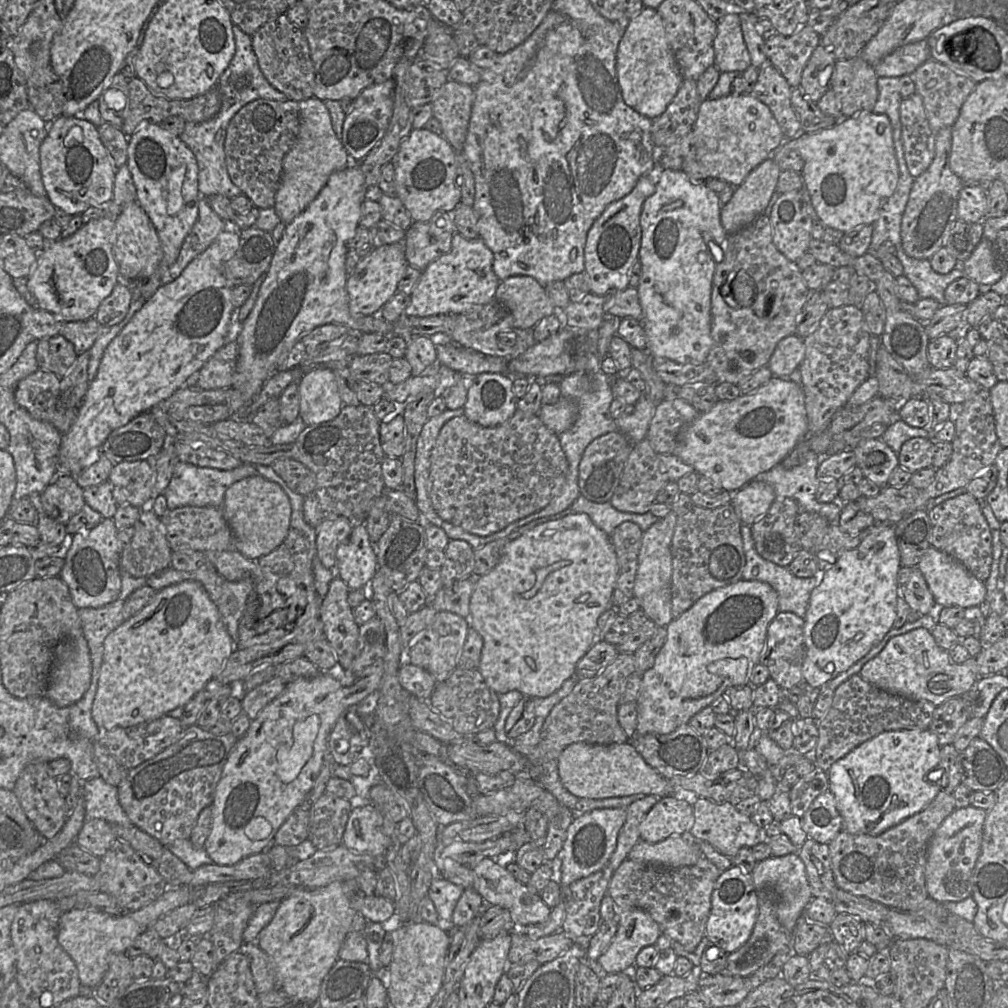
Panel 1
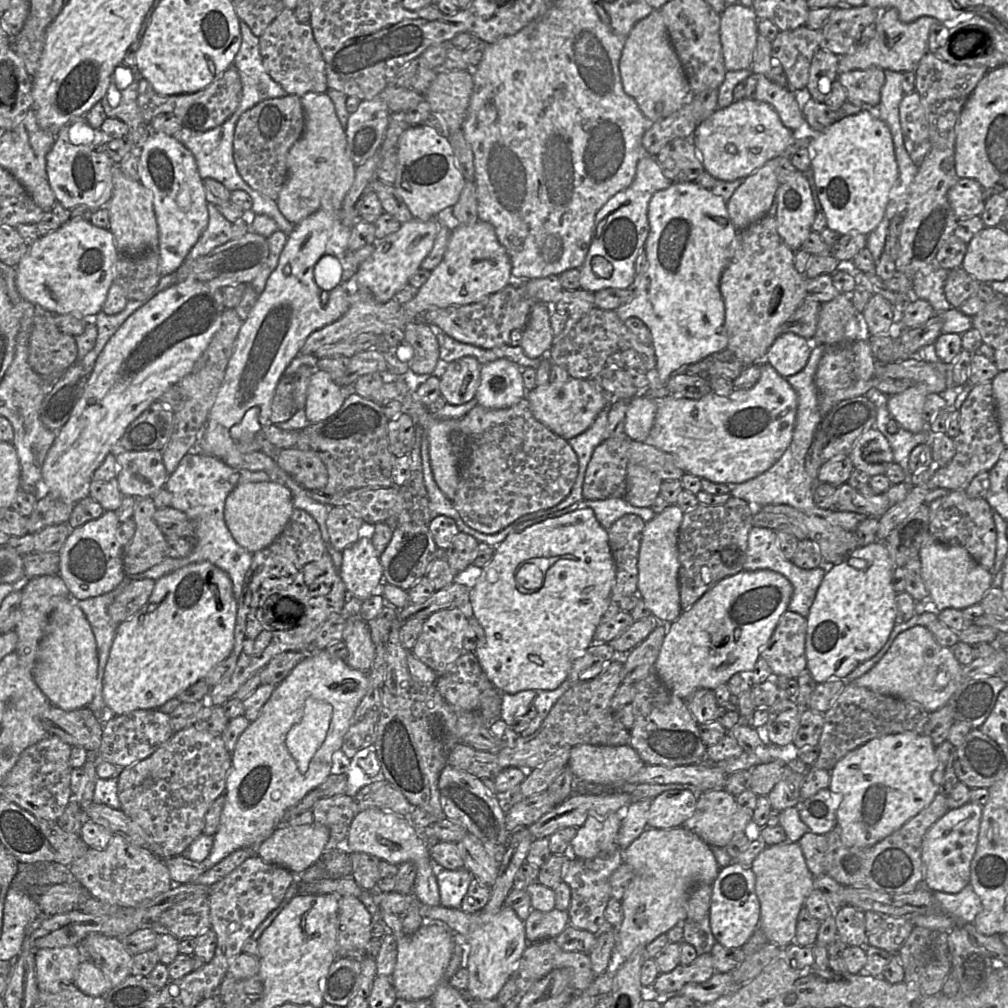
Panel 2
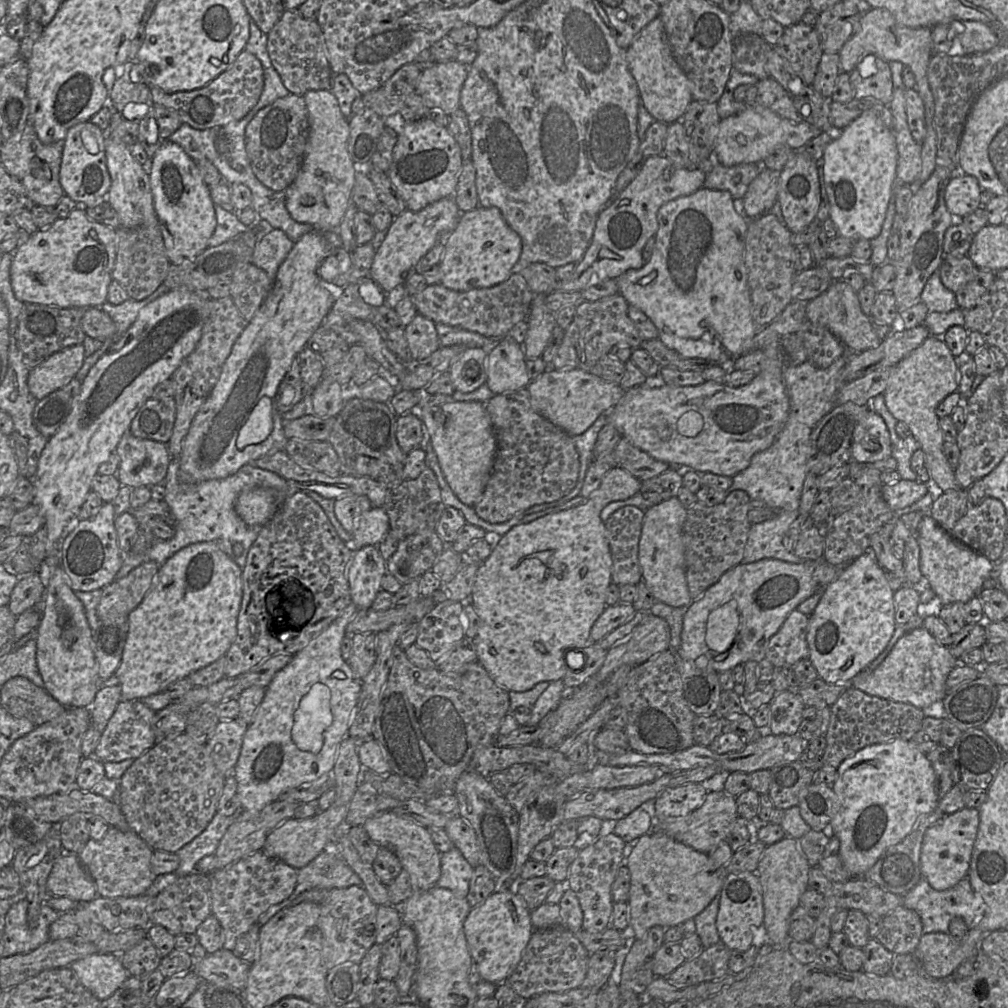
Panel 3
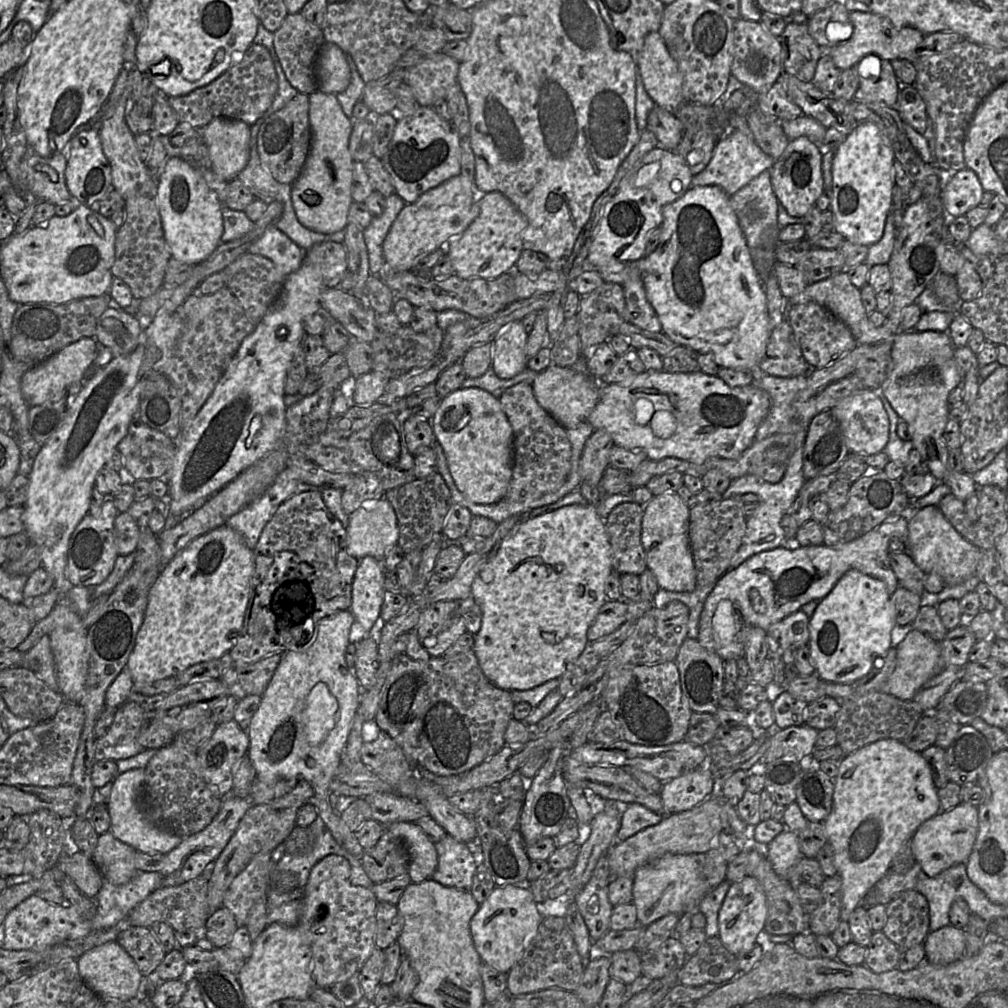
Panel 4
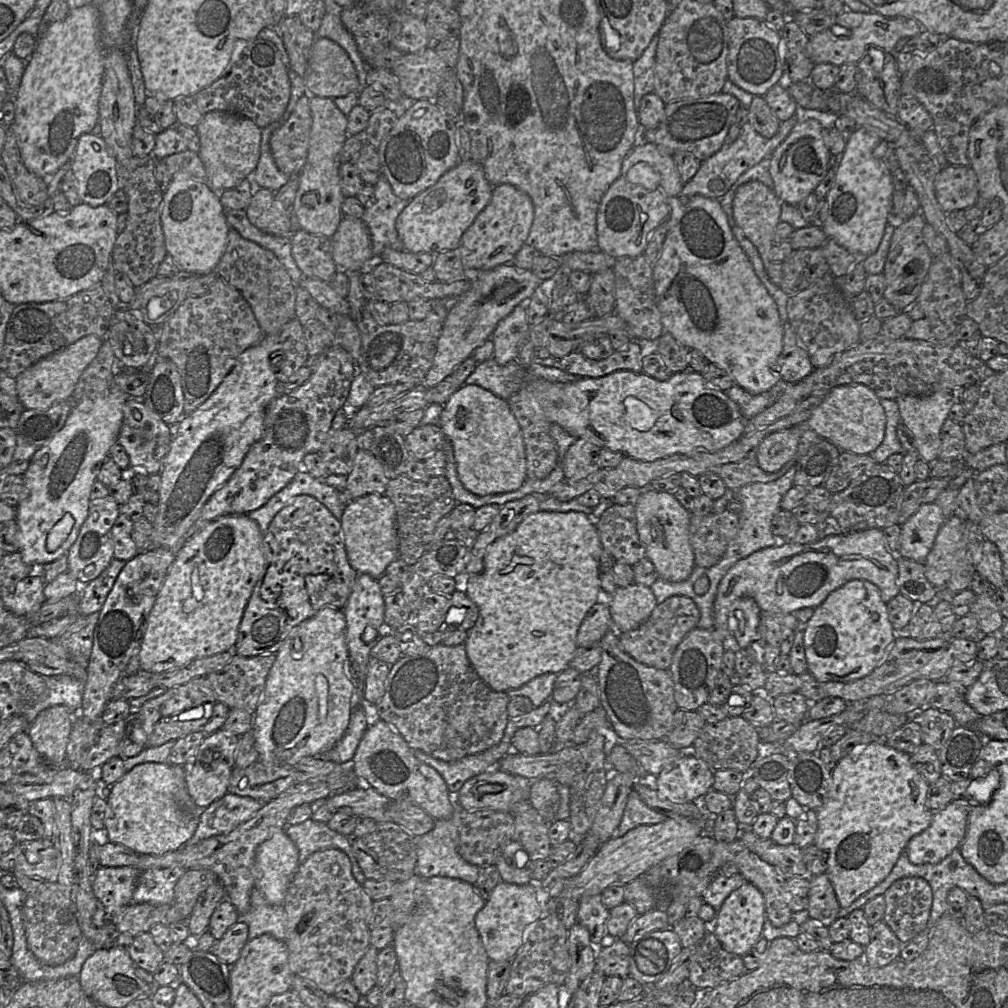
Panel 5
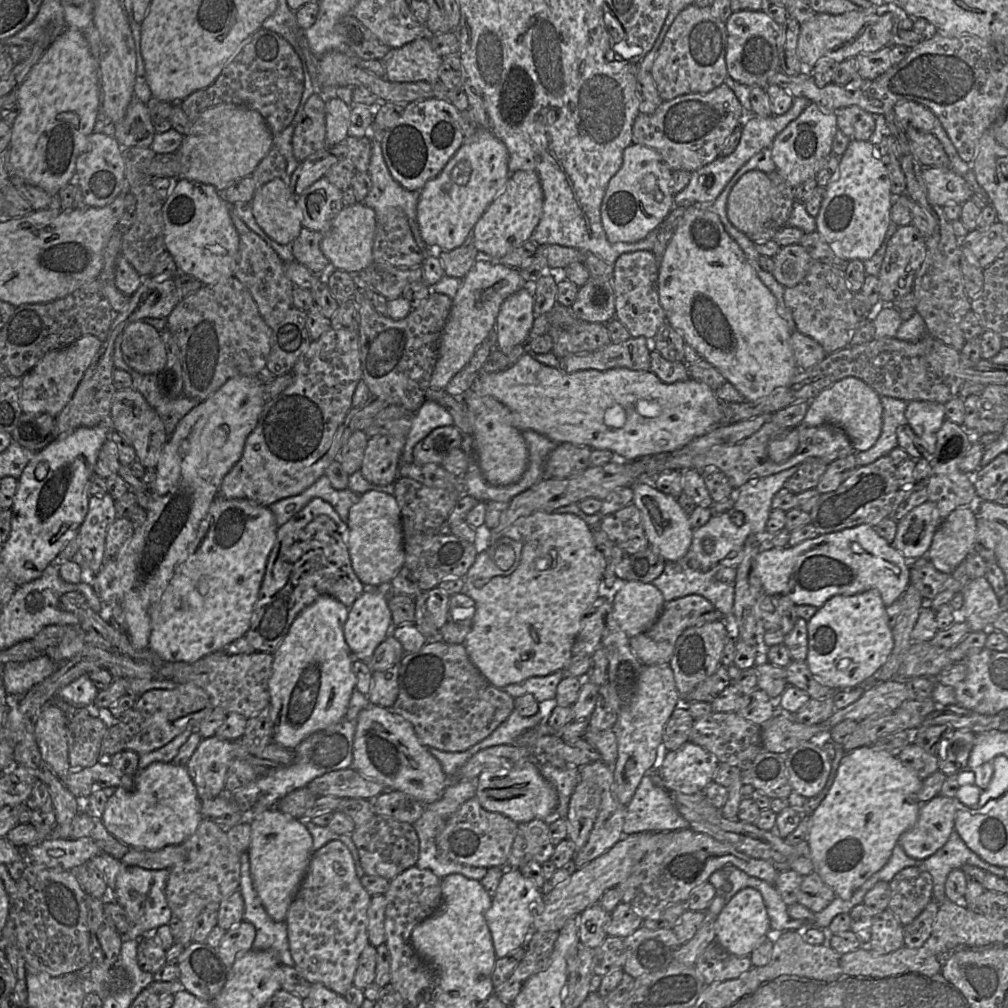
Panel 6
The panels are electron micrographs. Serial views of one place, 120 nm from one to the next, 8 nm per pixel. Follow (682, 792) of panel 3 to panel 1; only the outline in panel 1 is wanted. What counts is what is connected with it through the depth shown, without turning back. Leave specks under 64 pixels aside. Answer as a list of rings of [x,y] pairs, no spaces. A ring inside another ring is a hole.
[[[666,795],[657,801],[640,823],[640,839],[656,843],[674,833],[690,834],[693,824],[693,806],[674,795]]]

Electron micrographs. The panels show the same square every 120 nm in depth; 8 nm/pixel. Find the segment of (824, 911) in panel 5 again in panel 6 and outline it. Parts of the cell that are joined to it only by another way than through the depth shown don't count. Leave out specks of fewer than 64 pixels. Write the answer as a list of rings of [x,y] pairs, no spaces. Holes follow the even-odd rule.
[[[815,871],[802,877],[797,902],[813,913],[825,909],[835,897],[835,892]]]

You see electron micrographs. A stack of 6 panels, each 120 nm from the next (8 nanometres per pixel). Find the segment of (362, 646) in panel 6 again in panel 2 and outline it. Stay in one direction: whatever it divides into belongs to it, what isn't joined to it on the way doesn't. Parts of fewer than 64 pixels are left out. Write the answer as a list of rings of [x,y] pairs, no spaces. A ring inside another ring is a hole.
[[[369,528],[364,535],[342,551],[339,574],[350,594],[362,602],[376,593],[383,581],[383,568],[372,540]]]

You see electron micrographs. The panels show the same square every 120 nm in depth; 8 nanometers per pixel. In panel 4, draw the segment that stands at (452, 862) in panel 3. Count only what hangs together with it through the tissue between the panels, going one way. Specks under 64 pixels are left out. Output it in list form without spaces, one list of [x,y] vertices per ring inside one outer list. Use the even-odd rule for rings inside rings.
[[[449,834],[435,844],[438,866],[431,879],[447,887],[470,891],[479,858],[473,844],[456,840]]]

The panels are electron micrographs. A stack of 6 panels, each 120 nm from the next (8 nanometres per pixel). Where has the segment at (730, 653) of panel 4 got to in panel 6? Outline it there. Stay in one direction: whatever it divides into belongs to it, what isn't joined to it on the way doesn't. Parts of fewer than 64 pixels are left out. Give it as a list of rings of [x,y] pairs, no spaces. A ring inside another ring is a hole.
[[[868,524],[822,534],[794,547],[766,546],[755,559],[755,575],[767,595],[786,596],[796,605],[821,608],[835,595],[878,590],[886,607],[901,599],[910,584],[910,562]]]

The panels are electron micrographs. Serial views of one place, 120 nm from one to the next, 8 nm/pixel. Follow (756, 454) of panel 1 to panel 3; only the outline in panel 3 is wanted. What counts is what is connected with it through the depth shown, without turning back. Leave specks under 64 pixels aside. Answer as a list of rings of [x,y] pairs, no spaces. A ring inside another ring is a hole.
[[[772,341],[763,348],[766,356],[764,369],[754,379],[743,386],[731,387],[713,381],[705,381],[697,386],[674,387],[664,384],[659,387],[647,387],[644,384],[625,391],[620,401],[605,414],[623,438],[632,445],[646,452],[654,459],[665,462],[679,471],[691,469],[698,473],[710,472],[733,477],[745,470],[753,455],[769,448],[785,425],[790,403],[785,384],[783,369],[787,365],[786,353],[780,346],[781,341]],[[688,411],[697,411],[703,418],[703,428],[695,437],[681,435],[677,429],[679,418]],[[658,421],[666,421],[671,428],[671,436],[662,440],[655,429]]]

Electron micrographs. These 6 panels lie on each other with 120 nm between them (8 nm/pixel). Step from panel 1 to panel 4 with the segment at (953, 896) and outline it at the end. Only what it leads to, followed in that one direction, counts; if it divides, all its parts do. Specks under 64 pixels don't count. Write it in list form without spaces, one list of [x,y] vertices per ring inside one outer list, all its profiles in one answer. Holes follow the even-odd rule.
[[[960,803],[948,811],[940,811],[925,821],[912,835],[909,846],[916,863],[928,877],[936,877],[945,869],[966,863],[978,832],[978,809],[967,803]]]

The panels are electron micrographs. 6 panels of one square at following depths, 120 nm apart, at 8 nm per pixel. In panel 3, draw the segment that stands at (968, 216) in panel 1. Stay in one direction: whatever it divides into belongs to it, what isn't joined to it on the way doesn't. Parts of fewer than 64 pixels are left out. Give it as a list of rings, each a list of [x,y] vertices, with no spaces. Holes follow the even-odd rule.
[[[955,173],[945,190],[946,207],[955,219],[962,219],[981,207],[981,192],[974,176]]]

